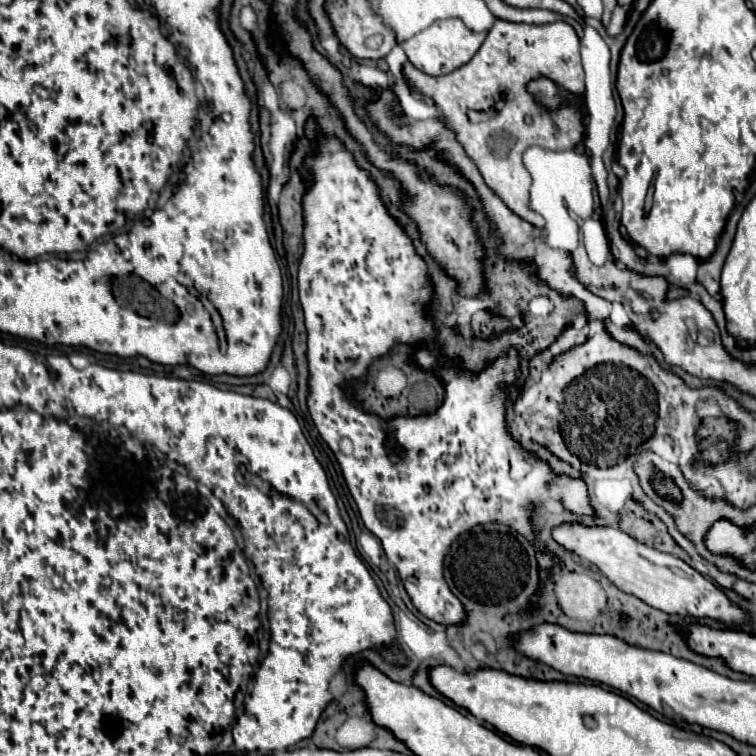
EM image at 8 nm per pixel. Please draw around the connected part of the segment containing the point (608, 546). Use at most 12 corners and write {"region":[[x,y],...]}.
{"region":[[614,526],[552,538],[666,614],[744,624],[692,566]]}

